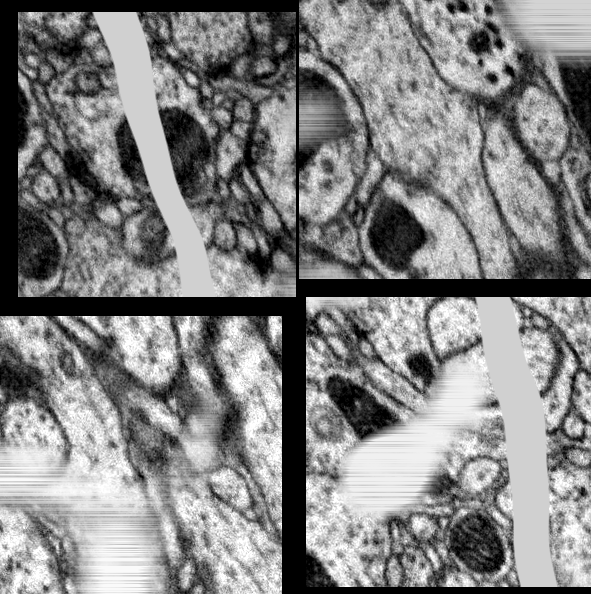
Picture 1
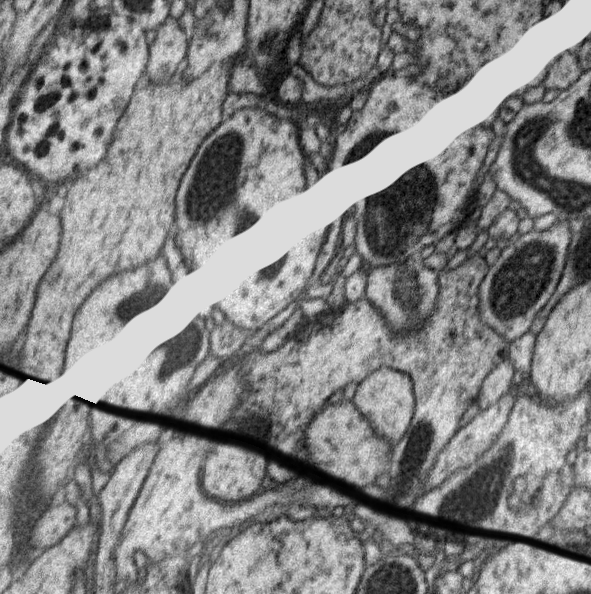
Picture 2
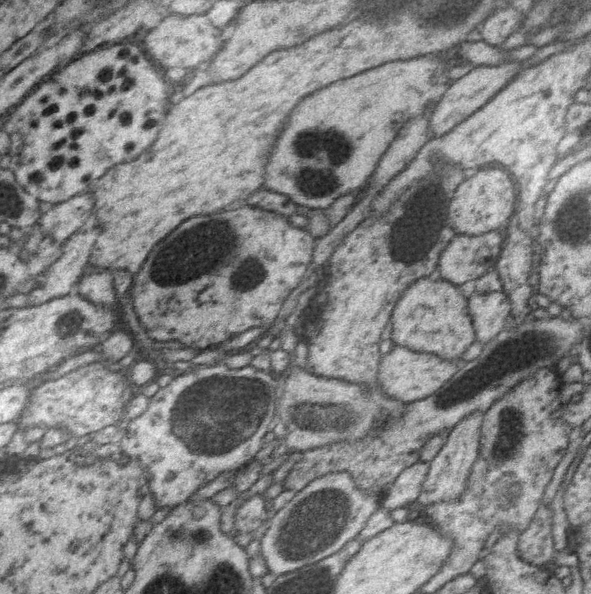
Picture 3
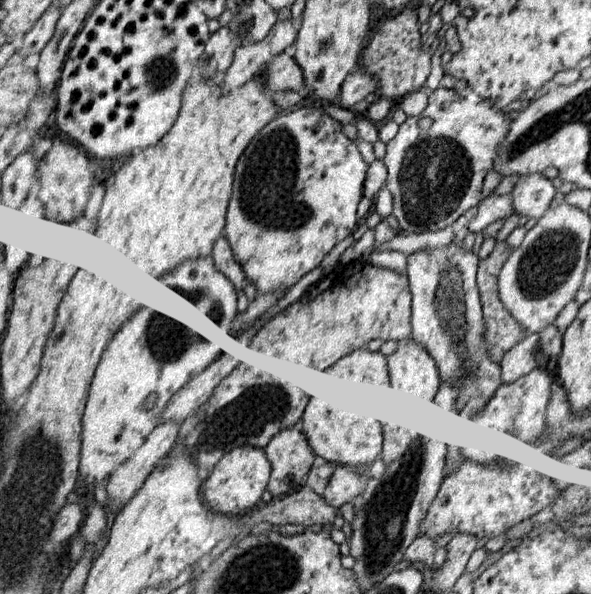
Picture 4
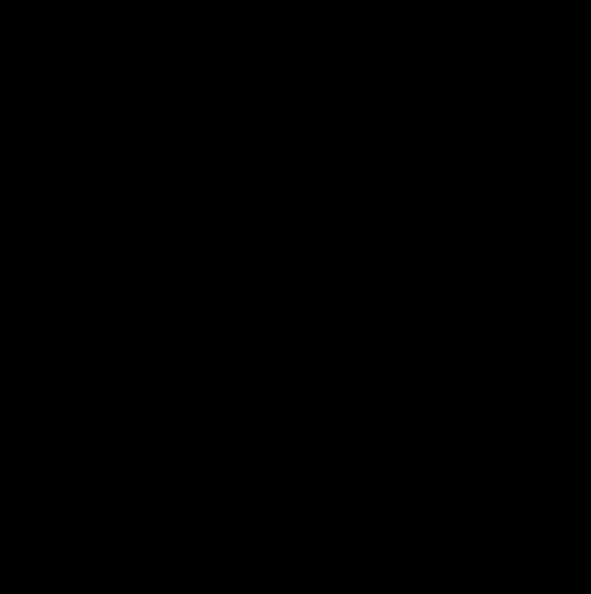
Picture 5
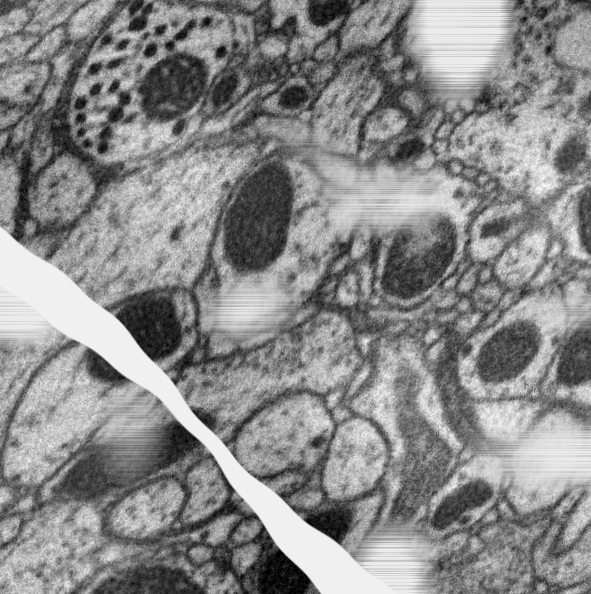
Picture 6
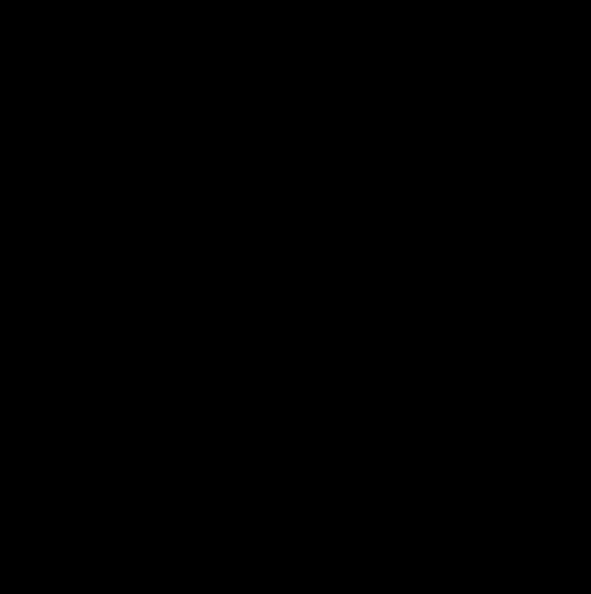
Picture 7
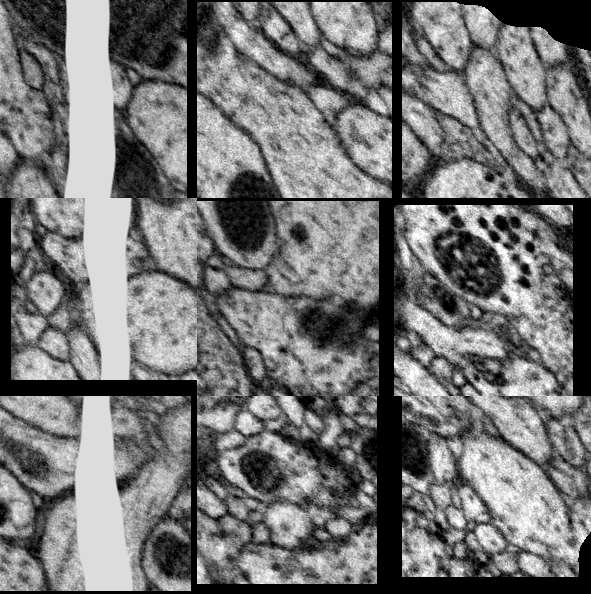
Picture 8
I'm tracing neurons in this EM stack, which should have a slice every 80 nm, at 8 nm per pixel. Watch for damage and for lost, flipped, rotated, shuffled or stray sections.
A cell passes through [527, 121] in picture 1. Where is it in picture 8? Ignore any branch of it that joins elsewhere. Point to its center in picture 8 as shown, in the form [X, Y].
[379, 146]

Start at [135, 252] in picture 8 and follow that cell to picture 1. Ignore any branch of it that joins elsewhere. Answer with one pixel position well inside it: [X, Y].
[590, 401]

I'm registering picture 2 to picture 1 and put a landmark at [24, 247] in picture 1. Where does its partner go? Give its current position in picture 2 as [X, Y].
[526, 282]

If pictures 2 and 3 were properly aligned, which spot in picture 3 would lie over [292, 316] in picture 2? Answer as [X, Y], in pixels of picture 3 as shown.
[301, 294]

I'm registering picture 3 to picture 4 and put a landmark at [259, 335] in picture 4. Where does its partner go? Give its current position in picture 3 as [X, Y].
[355, 228]

